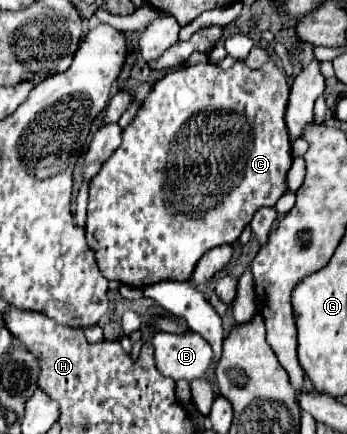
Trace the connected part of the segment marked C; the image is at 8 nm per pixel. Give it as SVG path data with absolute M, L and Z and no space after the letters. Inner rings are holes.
M269 60L263 70L251 70L241 62L237 62L237 66L231 66L227 70L215 68L209 62L197 64L197 66L183 66L183 68L175 70L173 74L165 74L159 82L155 82L151 92L143 100L141 108L137 110L135 118L123 130L121 146L111 154L111 158L105 162L103 170L89 184L89 206L87 206L85 230L87 230L87 240L89 240L91 250L95 250L95 254L97 254L99 270L103 272L103 276L107 280L117 280L117 282L129 284L133 288L145 288L145 286L161 282L161 280L185 282L191 278L195 264L207 250L211 250L213 246L221 246L221 244L233 244L241 236L243 228L251 222L253 214L259 208L263 208L263 206L273 208L277 204L277 200L287 192L287 172L293 162L291 142L289 142L285 118L283 118L287 100L289 100L289 84L273 60Z

